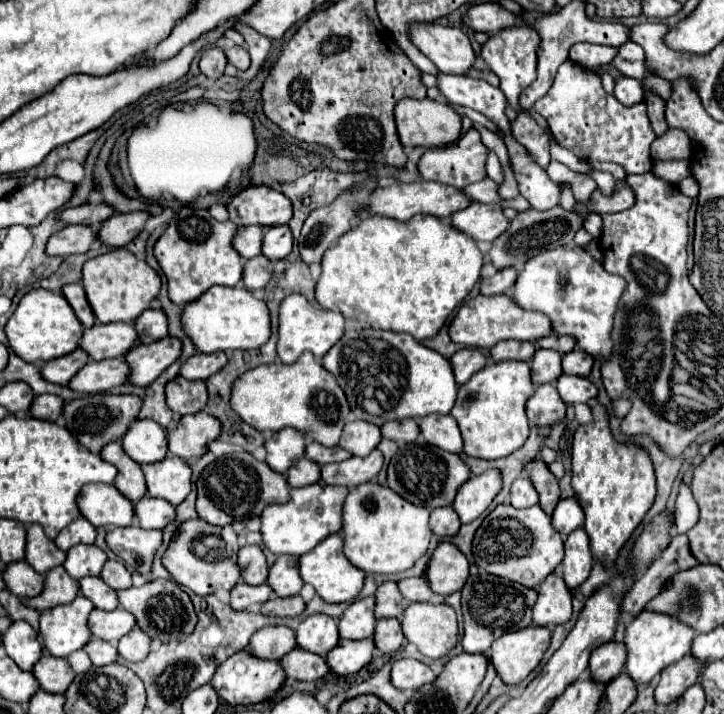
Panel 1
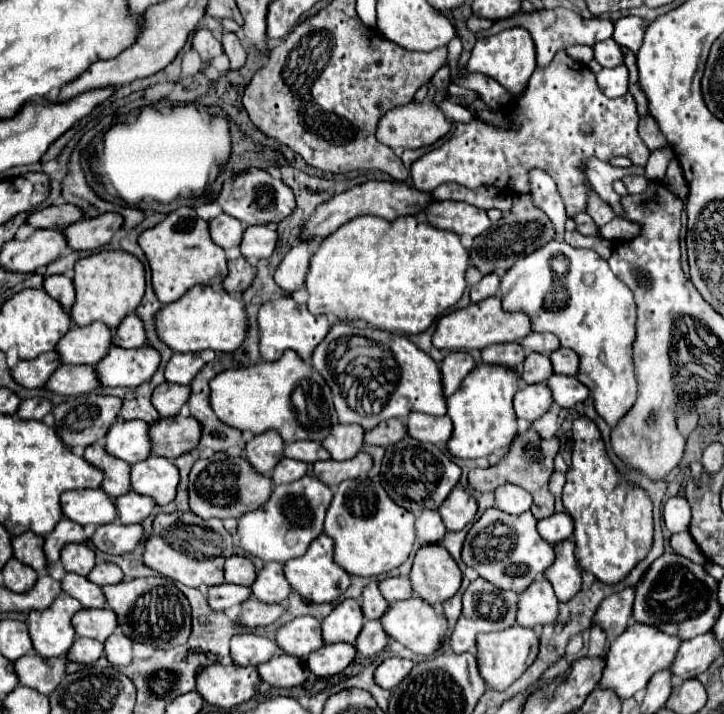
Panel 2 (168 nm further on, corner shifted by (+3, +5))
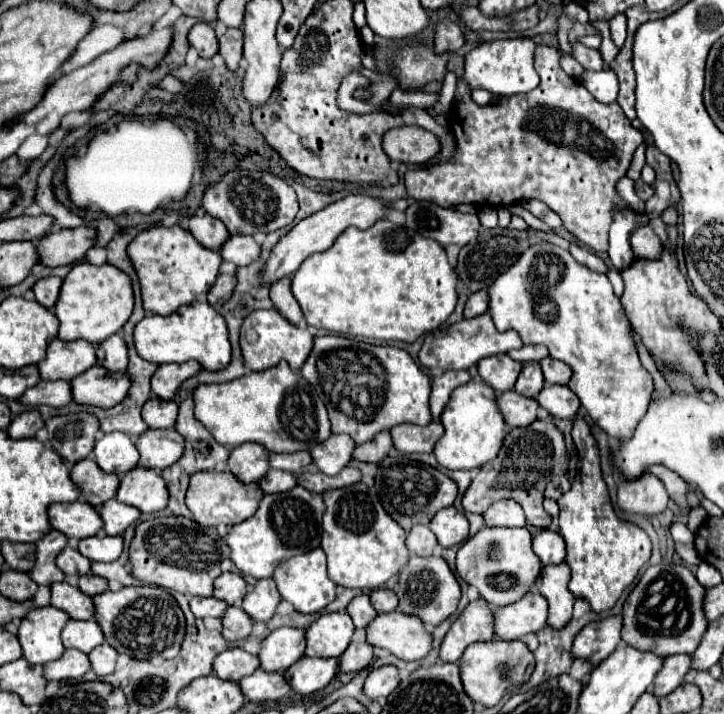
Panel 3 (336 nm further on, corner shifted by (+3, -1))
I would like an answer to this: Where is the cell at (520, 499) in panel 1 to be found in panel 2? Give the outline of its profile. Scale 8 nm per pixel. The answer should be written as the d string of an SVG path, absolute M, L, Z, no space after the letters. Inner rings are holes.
M512 483L500 485L494 491L494 495L496 495L496 507L510 513L510 515L520 515L520 513L528 511L532 505L530 493L526 493L522 487L512 485Z

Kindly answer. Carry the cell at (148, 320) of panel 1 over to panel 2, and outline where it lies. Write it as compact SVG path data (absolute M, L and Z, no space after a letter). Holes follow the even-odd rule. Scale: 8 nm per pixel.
M130 313L122 319L114 333L114 345L118 347L142 347L146 345L146 331L144 323L136 313Z

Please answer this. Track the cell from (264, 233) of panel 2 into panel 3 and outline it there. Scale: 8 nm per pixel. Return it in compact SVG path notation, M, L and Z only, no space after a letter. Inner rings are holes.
M234 235L230 237L222 249L220 255L224 261L230 261L234 265L250 265L260 255L260 245L250 235Z

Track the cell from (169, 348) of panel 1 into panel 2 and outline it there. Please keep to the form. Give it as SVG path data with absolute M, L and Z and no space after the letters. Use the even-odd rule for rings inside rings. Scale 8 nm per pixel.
M144 345L140 349L112 347L108 355L96 365L104 387L138 387L156 373L160 365L160 353Z

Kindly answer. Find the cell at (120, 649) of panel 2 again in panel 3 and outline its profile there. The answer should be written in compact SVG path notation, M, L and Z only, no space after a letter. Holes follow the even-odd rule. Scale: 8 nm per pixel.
M102 643L102 645L96 647L94 651L90 651L88 657L90 657L90 669L92 669L98 677L106 677L106 675L110 675L110 673L114 671L118 653L116 653L110 645Z

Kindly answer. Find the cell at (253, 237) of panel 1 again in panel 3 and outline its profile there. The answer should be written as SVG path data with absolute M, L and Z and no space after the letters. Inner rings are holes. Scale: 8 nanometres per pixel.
M210 215L190 217L188 231L194 235L194 239L198 239L200 245L212 251L220 251L220 243L224 243L230 237L230 233L226 231L226 225L220 219L214 219Z

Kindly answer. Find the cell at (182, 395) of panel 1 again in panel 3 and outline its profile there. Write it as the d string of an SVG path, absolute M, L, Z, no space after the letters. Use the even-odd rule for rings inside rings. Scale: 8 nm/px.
M154 395L142 407L142 419L150 429L172 429L174 415L178 415L178 407L174 407L174 401L162 401Z

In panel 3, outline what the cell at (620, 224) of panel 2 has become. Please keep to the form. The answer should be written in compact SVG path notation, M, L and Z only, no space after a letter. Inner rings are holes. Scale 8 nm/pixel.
M642 225L630 235L632 251L638 259L658 259L662 253L662 243L650 225Z

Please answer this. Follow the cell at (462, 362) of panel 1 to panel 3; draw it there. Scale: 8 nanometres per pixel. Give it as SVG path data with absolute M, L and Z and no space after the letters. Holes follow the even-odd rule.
M446 371L440 377L432 379L432 397L430 397L430 413L432 419L438 421L442 415L442 407L446 403L446 399L450 399L450 393L460 387L466 385L470 381L468 371Z

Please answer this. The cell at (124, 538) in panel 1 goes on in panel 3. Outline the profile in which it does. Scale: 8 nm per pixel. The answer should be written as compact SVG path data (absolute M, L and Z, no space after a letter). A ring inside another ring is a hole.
M94 535L88 539L82 539L78 543L78 551L88 557L90 561L104 561L110 563L120 557L122 553L122 537L110 537L110 535Z

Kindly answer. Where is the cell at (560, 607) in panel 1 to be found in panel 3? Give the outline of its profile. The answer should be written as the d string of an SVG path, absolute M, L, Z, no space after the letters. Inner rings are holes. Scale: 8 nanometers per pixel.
M528 593L520 601L494 609L494 635L514 641L520 635L536 633L546 627L548 607L542 595Z

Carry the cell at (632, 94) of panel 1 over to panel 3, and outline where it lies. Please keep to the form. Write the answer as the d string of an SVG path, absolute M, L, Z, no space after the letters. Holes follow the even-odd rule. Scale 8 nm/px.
M608 69L602 71L584 71L578 81L602 103L614 103L618 95L618 83L614 73Z

